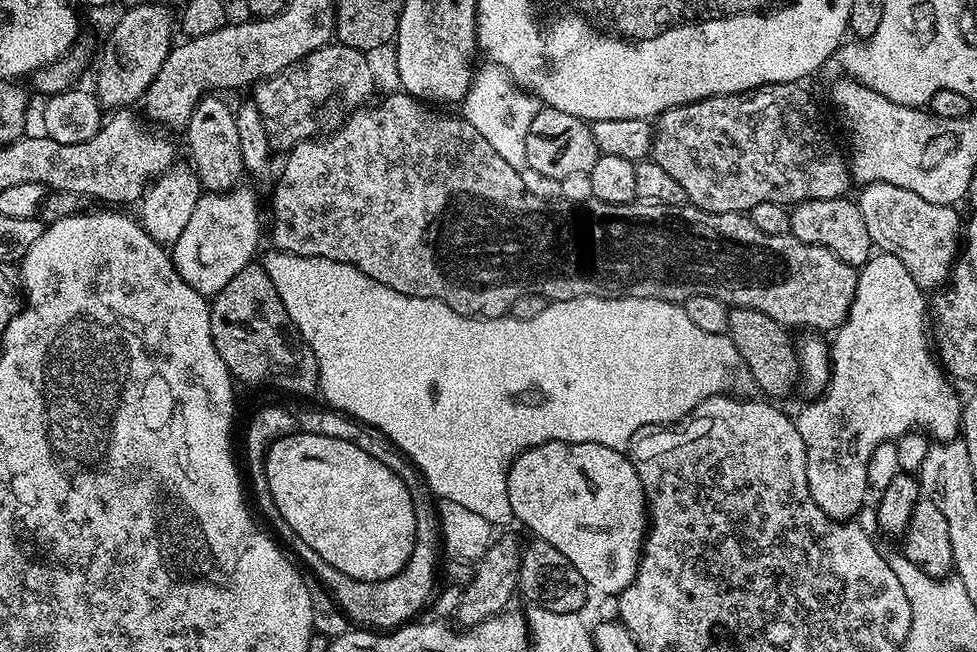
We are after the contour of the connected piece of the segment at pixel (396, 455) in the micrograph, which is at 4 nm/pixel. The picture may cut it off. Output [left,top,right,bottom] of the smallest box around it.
[316,410,442,616]

